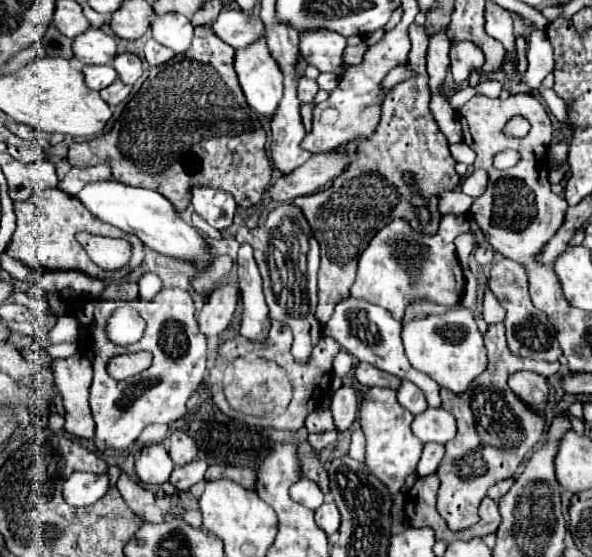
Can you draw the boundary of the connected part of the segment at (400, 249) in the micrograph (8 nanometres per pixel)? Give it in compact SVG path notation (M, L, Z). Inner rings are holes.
M443 215L439 231L435 235L425 235L425 233L411 231L411 227L407 225L405 219L393 221L391 225L387 225L385 229L381 229L371 239L371 243L367 245L367 249L361 253L361 257L359 257L359 269L357 269L357 279L355 279L353 287L351 287L351 295L357 297L357 299L365 299L369 303L385 307L393 315L393 319L397 319L397 321L403 321L405 309L411 303L415 303L417 299L427 299L431 303L459 303L461 295L457 295L457 287L461 287L461 289L465 287L465 277L463 277L463 269L459 265L459 259L455 255L455 243L453 241L455 241L457 235L467 233L467 231L469 231L469 219L467 217L457 217L457 215ZM405 281L409 285L415 285L415 291L417 291L417 285L419 285L419 293L421 295L405 295ZM429 285L433 289L431 295L427 295L427 287Z

